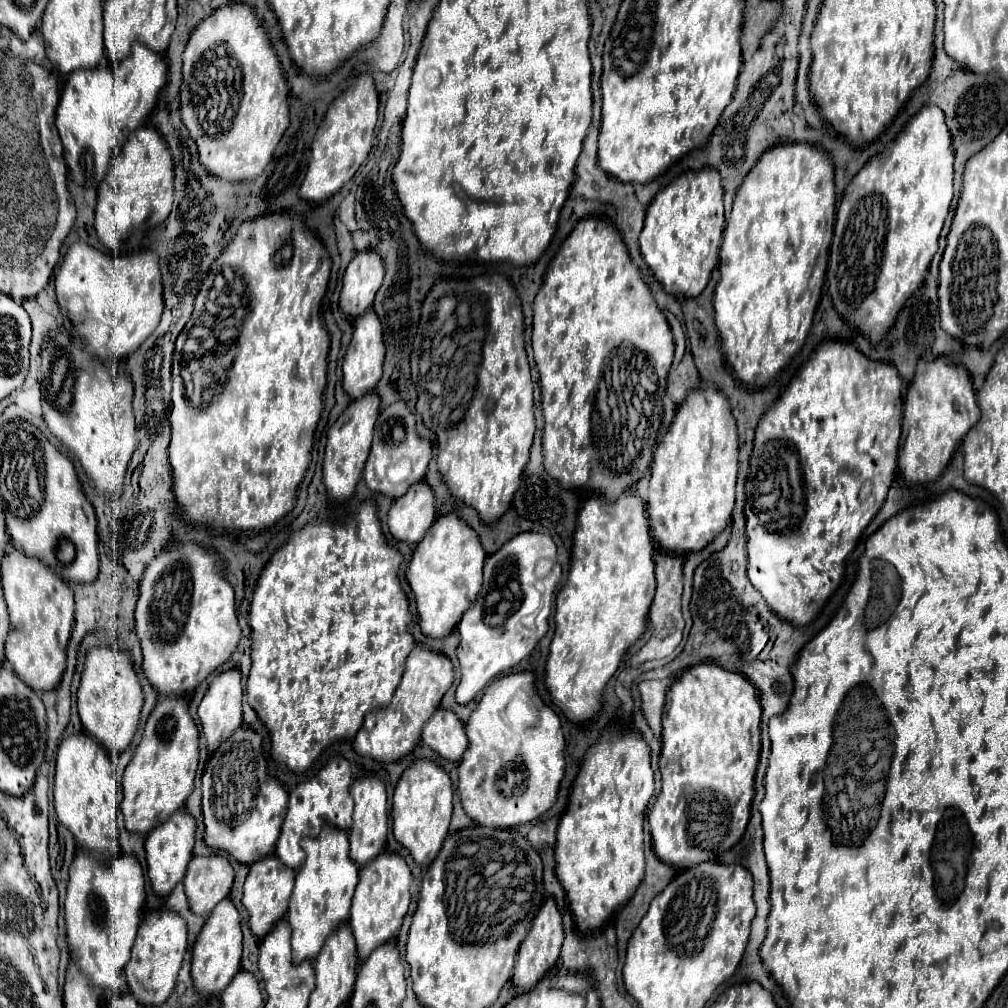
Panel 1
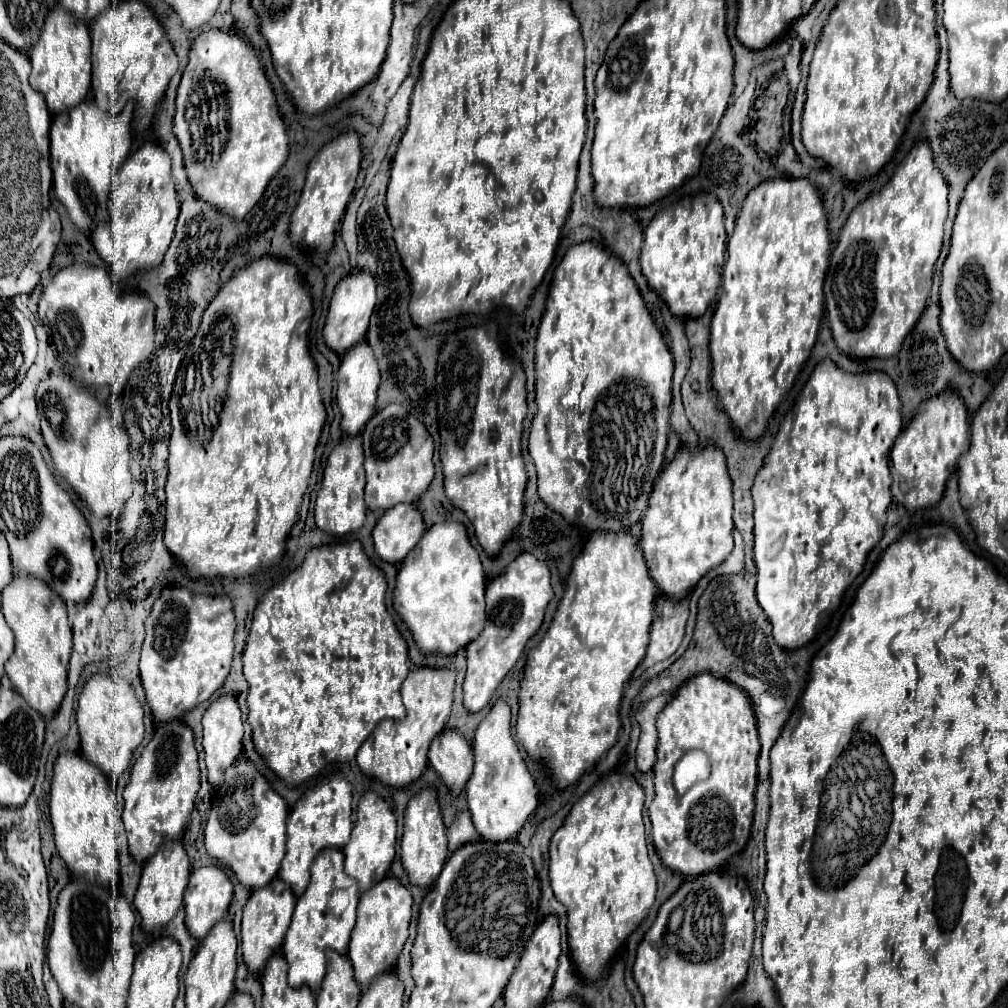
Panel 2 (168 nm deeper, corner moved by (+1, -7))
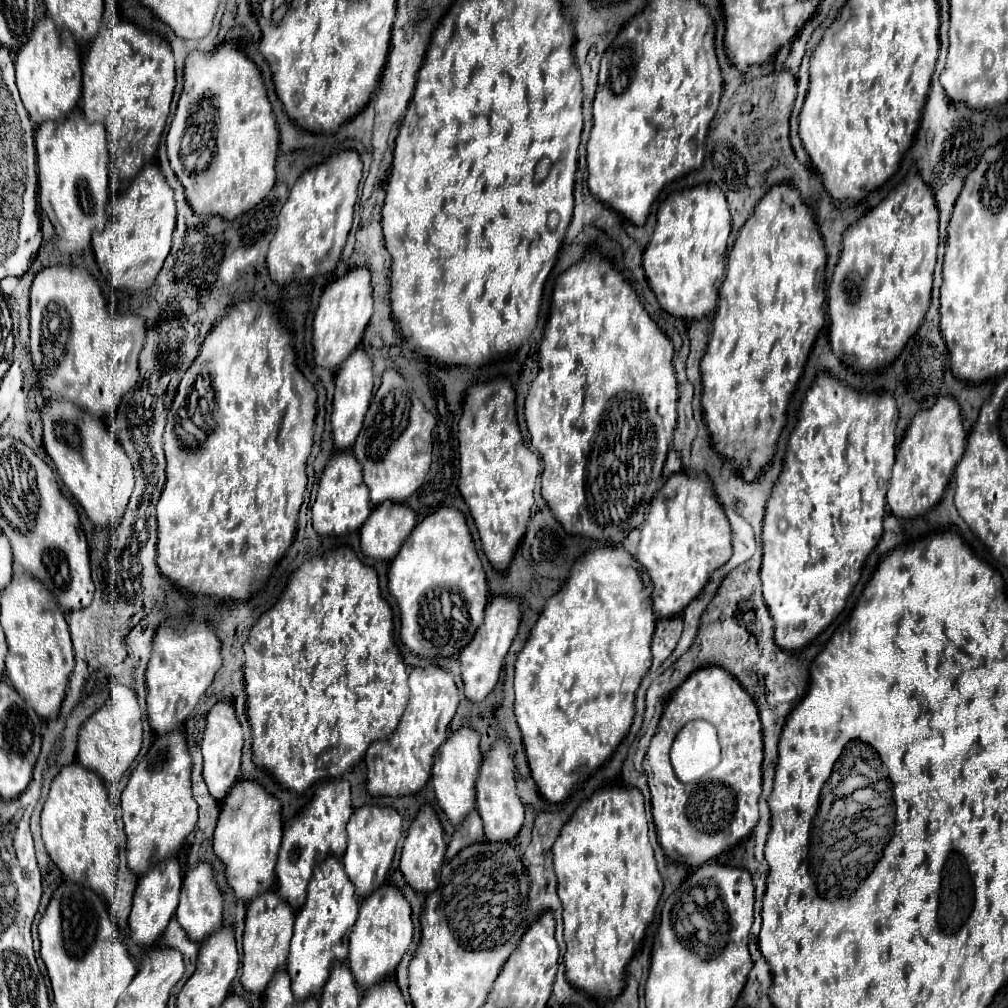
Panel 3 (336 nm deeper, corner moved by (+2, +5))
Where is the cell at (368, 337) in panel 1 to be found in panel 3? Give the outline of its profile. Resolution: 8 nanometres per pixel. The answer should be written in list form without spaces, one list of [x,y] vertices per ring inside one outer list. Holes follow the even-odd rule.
[[[357,347],[337,369],[335,373],[335,397],[333,397],[333,413],[331,413],[331,427],[333,427],[333,441],[335,449],[349,449],[357,439],[363,417],[369,409],[373,397],[373,365],[363,347]]]

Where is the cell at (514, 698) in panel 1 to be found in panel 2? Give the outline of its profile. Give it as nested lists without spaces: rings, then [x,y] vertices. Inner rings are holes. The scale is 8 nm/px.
[[[496,701],[486,719],[478,725],[474,739],[474,773],[466,785],[466,801],[476,831],[486,841],[510,841],[538,807],[538,789],[510,735],[510,707]]]

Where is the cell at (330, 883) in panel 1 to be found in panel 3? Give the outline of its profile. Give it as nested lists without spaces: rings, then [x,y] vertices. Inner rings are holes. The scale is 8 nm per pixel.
[[[329,855],[323,863],[315,867],[313,879],[307,887],[307,899],[297,911],[295,929],[289,945],[287,973],[291,975],[291,987],[299,1001],[307,997],[319,997],[321,989],[329,977],[333,961],[347,959],[349,933],[359,913],[359,899],[355,897],[353,883],[345,877],[339,857]]]

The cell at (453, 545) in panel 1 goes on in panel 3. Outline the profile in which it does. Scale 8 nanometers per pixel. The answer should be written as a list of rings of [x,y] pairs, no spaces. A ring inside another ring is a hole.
[[[453,507],[437,509],[437,513],[431,513],[413,529],[391,561],[389,591],[401,609],[401,639],[415,655],[459,657],[469,645],[473,631],[483,623],[489,601],[487,579],[461,511]],[[415,585],[421,587],[417,589]]]

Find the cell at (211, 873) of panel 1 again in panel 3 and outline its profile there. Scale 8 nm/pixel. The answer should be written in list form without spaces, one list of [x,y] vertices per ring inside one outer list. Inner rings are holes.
[[[197,863],[193,869],[185,873],[181,887],[181,901],[175,913],[177,921],[181,923],[191,941],[201,943],[205,937],[209,937],[209,933],[221,927],[221,909],[223,909],[223,893],[213,875],[213,867],[209,863]]]

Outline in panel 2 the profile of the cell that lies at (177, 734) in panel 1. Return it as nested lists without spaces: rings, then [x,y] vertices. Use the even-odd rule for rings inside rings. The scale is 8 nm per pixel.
[[[178,719],[170,723],[158,723],[152,741],[136,761],[130,781],[124,789],[124,825],[132,861],[142,865],[160,849],[162,843],[176,841],[184,835],[198,787],[200,771],[194,733]]]

